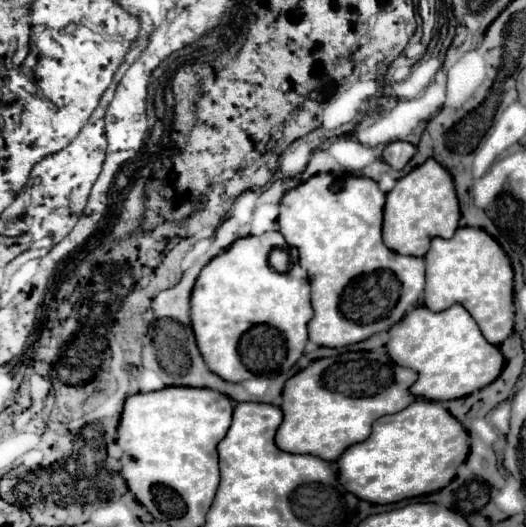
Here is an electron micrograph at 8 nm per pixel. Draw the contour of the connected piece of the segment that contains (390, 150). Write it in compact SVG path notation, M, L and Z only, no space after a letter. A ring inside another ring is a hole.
M391 142L383 150L383 160L393 168L393 170L403 170L405 164L415 156L417 148L409 142Z

